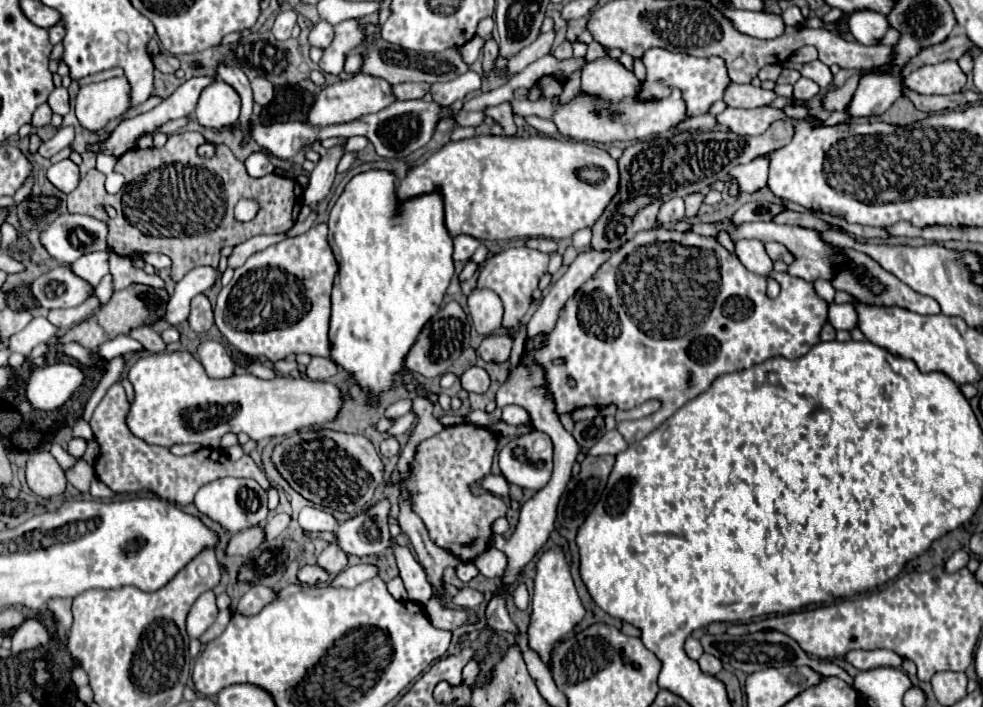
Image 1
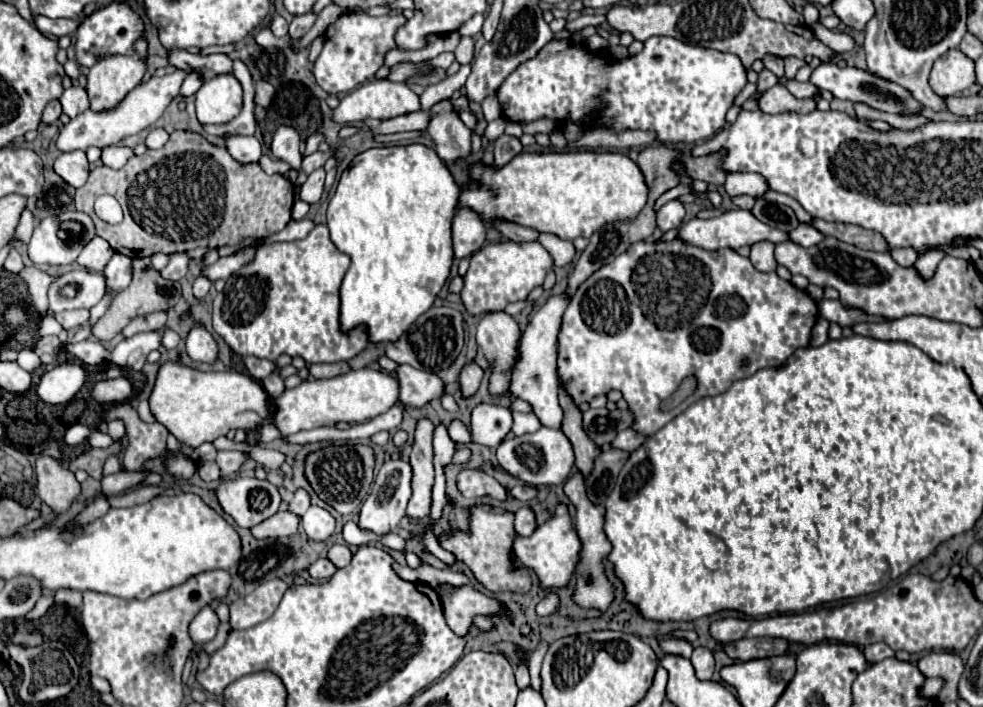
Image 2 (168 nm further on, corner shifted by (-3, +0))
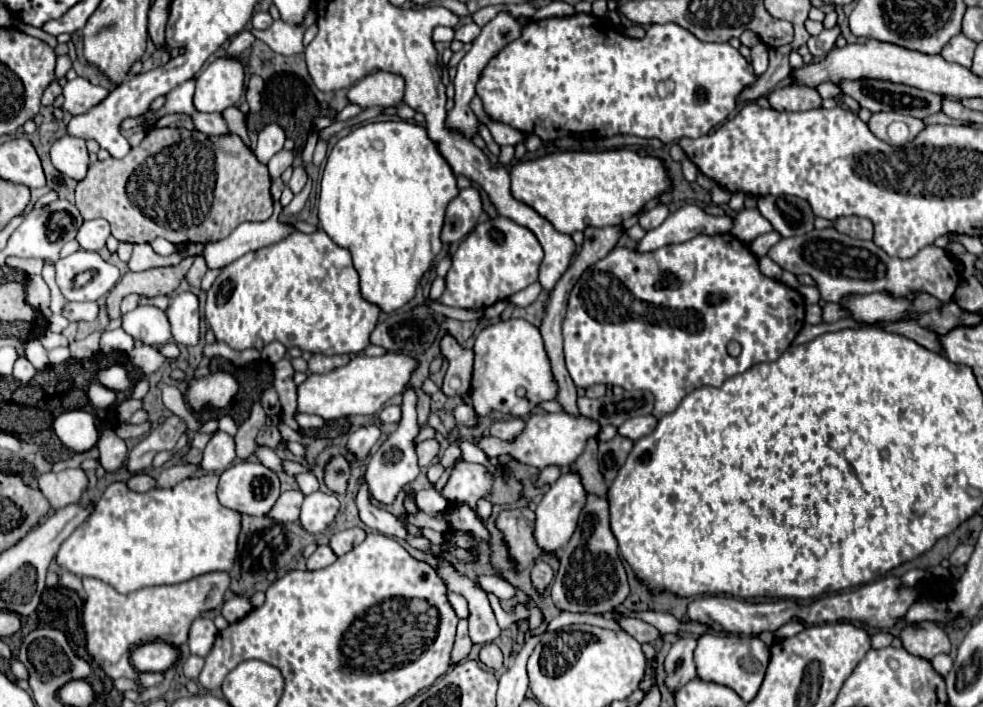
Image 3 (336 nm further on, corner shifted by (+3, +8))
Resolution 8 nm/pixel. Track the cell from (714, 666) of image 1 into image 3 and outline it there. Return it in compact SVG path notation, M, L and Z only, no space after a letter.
M681 637L677 643L673 643L665 659L665 671L667 671L665 685L669 687L669 691L677 691L677 687L697 677L697 667L693 661L695 647L697 639L693 637Z

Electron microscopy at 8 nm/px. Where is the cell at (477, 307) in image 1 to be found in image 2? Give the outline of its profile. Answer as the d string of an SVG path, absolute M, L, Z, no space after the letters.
M503 311L487 313L479 327L477 327L477 345L481 347L485 359L491 365L489 377L489 393L491 395L507 395L513 397L509 391L511 373L519 359L519 339L521 329L515 319Z

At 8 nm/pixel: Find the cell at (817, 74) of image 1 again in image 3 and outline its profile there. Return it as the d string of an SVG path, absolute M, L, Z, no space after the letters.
M843 79L841 83L837 83L837 87L845 95L853 97L861 107L873 113L895 111L901 115L923 119L927 115L941 111L943 97L909 85L899 85L899 83L889 83L879 79L857 79L857 81Z

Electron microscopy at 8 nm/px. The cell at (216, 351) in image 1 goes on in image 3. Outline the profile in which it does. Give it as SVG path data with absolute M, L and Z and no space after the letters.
M179 293L175 299L171 299L167 307L167 317L171 323L173 339L179 345L193 347L201 339L201 315L199 315L199 303L193 293Z

